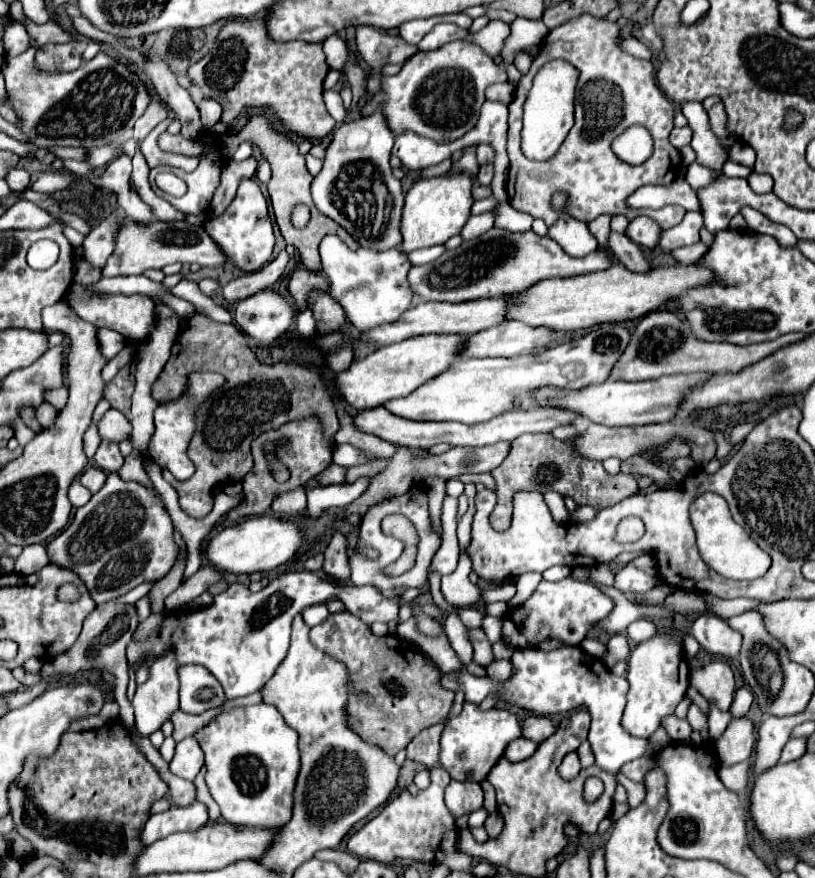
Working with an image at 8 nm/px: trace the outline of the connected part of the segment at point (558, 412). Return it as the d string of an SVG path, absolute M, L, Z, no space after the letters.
M371 408L371 410L363 410L355 416L355 426L375 434L387 442L393 442L397 446L407 446L407 448L431 448L435 444L451 444L451 446L487 446L487 444L495 444L501 440L513 442L517 436L525 434L525 432L551 432L557 426L565 426L565 424L573 424L575 418L579 418L581 414L573 412L573 410L561 410L561 408L529 408L529 410L513 410L507 414L501 414L485 424L477 424L477 426L469 426L469 424L461 424L461 422L415 422L415 420L405 420L405 418L397 418L395 414L389 414L389 410L385 408Z

